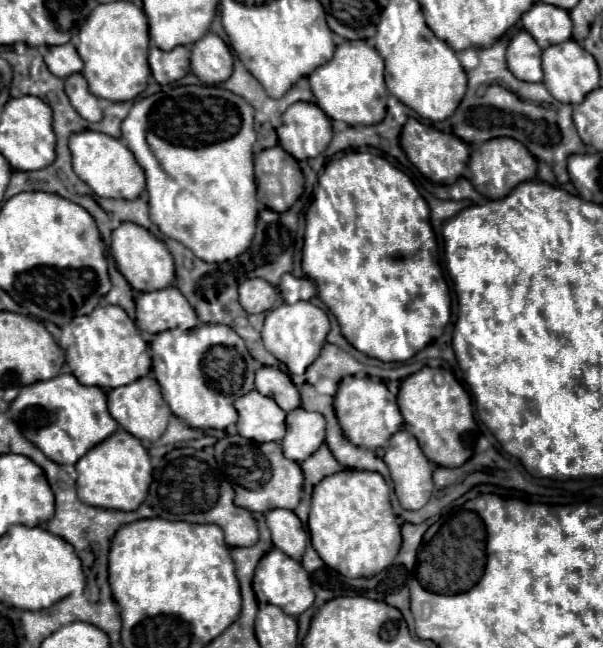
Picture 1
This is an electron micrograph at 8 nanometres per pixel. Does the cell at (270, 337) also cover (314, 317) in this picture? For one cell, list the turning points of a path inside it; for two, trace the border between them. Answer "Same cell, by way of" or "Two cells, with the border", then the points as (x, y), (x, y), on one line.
Same cell, by way of (271, 334), (283, 323)

